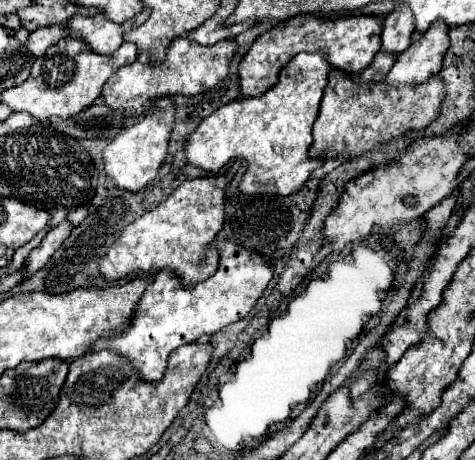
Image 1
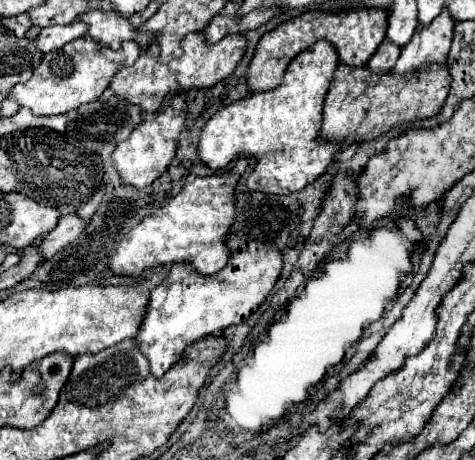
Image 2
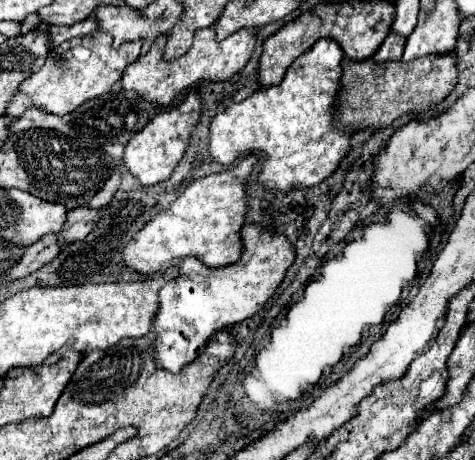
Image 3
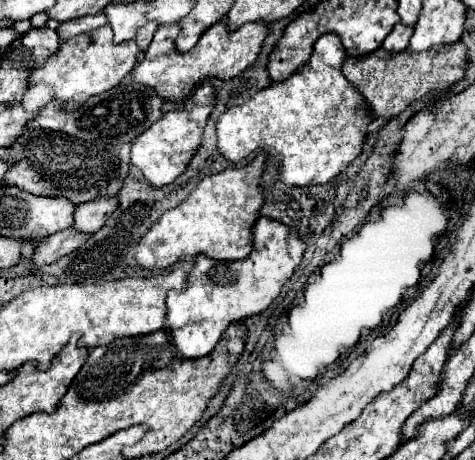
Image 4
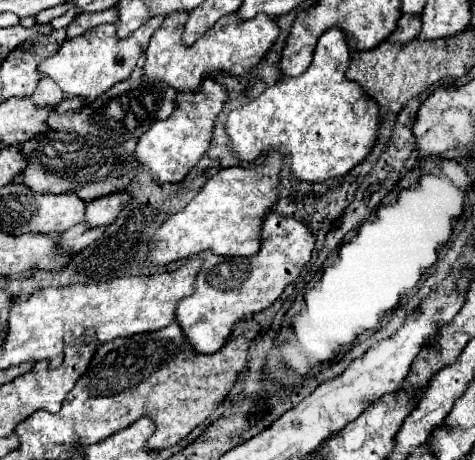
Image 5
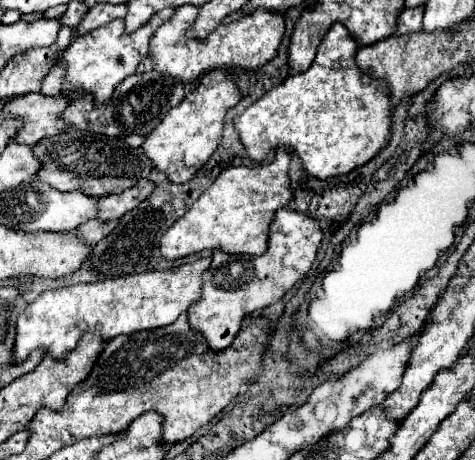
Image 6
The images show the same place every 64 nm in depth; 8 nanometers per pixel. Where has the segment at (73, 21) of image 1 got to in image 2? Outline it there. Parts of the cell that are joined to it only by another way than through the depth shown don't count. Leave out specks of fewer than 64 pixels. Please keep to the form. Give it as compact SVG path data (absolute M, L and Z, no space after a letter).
M92 10L92 12L86 12L84 16L80 16L78 20L88 26L88 36L102 48L118 50L120 44L126 40L134 40L144 46L148 46L148 42L150 42L146 36L140 36L136 32L138 26L144 22L142 14L122 18L114 10L108 10L108 12Z

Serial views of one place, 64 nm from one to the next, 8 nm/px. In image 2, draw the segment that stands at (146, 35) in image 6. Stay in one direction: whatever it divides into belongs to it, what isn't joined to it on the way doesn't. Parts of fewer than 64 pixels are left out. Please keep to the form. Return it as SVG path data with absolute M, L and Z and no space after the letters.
M90 36L76 38L74 42L68 42L62 48L44 54L32 78L24 84L16 84L8 92L8 98L18 102L22 108L30 108L36 116L66 114L70 110L76 110L82 104L94 102L108 88L112 76L120 68L132 66L138 54L140 54L140 48L136 42L124 42L120 50L114 52L110 48L96 46L96 42L90 40Z

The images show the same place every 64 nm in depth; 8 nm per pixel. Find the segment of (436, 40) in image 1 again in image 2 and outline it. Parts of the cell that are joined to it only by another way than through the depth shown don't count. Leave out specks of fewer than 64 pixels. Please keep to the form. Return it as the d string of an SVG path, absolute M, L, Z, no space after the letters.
M444 10L432 24L418 26L412 40L402 48L402 54L392 68L392 74L416 74L422 64L430 62L446 62L446 54L452 42L454 22L450 14Z

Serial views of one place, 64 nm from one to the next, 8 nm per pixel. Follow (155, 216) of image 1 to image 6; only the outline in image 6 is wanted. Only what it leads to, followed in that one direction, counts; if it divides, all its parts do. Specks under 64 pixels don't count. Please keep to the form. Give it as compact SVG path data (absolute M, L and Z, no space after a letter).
M280 148L280 158L268 166L232 166L218 174L214 184L192 204L188 214L180 216L168 232L162 236L162 256L178 260L200 250L220 250L226 254L250 254L258 256L266 250L268 226L278 208L290 202L288 180L290 154Z

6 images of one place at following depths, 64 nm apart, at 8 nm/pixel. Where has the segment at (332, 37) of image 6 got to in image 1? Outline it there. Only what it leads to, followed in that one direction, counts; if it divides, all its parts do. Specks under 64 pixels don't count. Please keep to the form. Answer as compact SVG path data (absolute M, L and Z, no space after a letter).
M320 52L314 54L298 54L294 56L282 70L278 76L278 82L264 92L260 98L242 98L242 100L234 100L222 108L218 108L216 112L212 112L208 118L204 118L198 128L184 140L184 156L186 162L202 168L202 170L220 170L226 162L230 162L232 158L238 160L246 160L248 168L238 184L238 192L240 194L280 194L280 196L288 196L292 192L296 192L306 180L308 176L322 166L322 160L310 160L308 158L308 148L312 144L312 124L318 116L318 108L320 108L320 100L322 100L322 92L324 86L328 84L328 72L330 72L330 64L324 60L324 56Z

